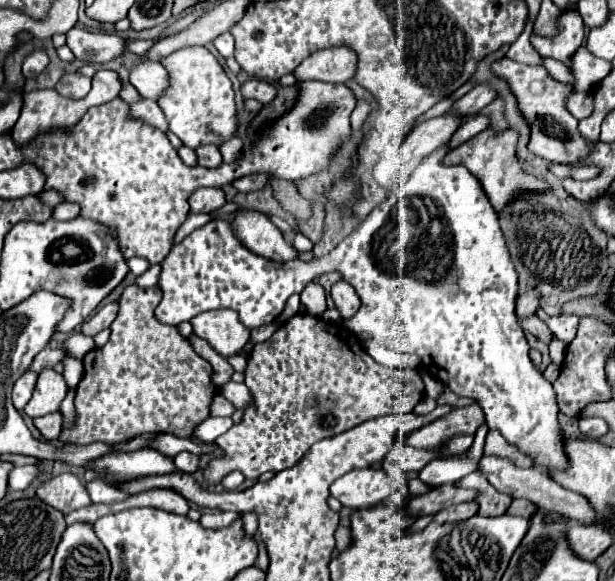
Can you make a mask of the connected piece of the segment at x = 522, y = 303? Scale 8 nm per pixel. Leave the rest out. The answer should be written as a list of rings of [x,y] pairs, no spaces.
[[[528,290],[528,292],[524,292],[524,294],[518,296],[516,314],[518,314],[518,318],[534,314],[538,306],[540,306],[540,292],[538,290]]]

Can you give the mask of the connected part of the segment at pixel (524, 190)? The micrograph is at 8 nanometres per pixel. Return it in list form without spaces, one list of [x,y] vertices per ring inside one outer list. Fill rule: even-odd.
[[[488,128],[484,132],[480,132],[478,136],[474,136],[472,140],[468,140],[466,144],[458,146],[456,150],[450,150],[446,154],[446,158],[442,160],[442,164],[454,166],[466,166],[482,184],[486,196],[490,198],[490,204],[494,206],[496,212],[502,212],[506,208],[506,202],[512,202],[514,198],[520,198],[522,194],[532,194],[532,192],[550,192],[552,186],[544,180],[544,178],[536,178],[536,176],[528,176],[518,158],[516,158],[516,144],[518,144],[518,134],[514,130],[494,130]]]

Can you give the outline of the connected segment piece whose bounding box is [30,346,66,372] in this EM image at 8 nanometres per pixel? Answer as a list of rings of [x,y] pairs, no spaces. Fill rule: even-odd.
[[[62,346],[54,348],[54,350],[52,350],[52,348],[44,348],[44,350],[34,358],[30,370],[40,372],[40,370],[44,370],[44,368],[52,368],[52,366],[56,366],[62,358],[66,358],[66,350],[62,350]]]

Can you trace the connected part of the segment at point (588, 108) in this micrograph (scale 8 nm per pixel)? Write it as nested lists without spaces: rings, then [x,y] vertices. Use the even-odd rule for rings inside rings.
[[[582,92],[582,94],[570,94],[570,98],[566,98],[566,108],[570,108],[570,114],[578,120],[584,120],[592,114],[594,110],[594,100],[592,100],[592,92]]]

